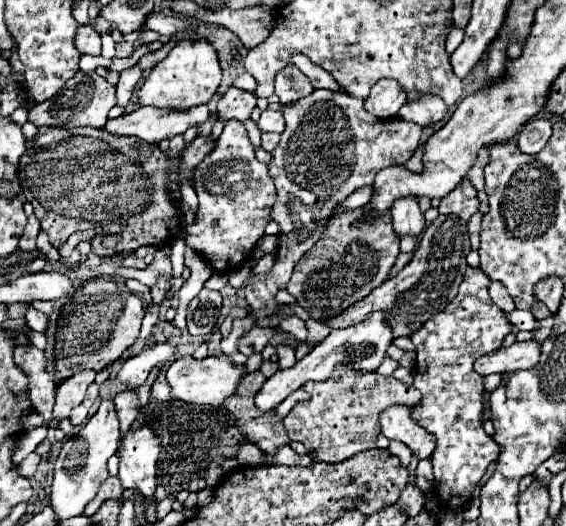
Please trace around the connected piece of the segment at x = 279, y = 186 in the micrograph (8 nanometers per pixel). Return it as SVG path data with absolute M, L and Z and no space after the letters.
M314 90L310 96L290 102L284 106L286 130L282 140L272 152L272 162L268 164L270 176L278 192L276 204L272 208L272 220L280 226L276 264L268 274L254 274L244 288L246 302L252 306L252 314L236 318L230 333L223 337L220 346L235 365L244 365L246 356L238 350L238 340L244 332L255 327L265 316L278 314L282 318L294 316L290 306L280 306L276 302L278 290L286 288L292 270L300 256L316 244L318 238L302 238L298 234L318 234L324 230L326 220L332 210L346 200L354 190L372 184L376 172L388 166L402 166L418 148L422 126L406 122L400 118L376 120L364 110L364 100L354 98L346 92Z

